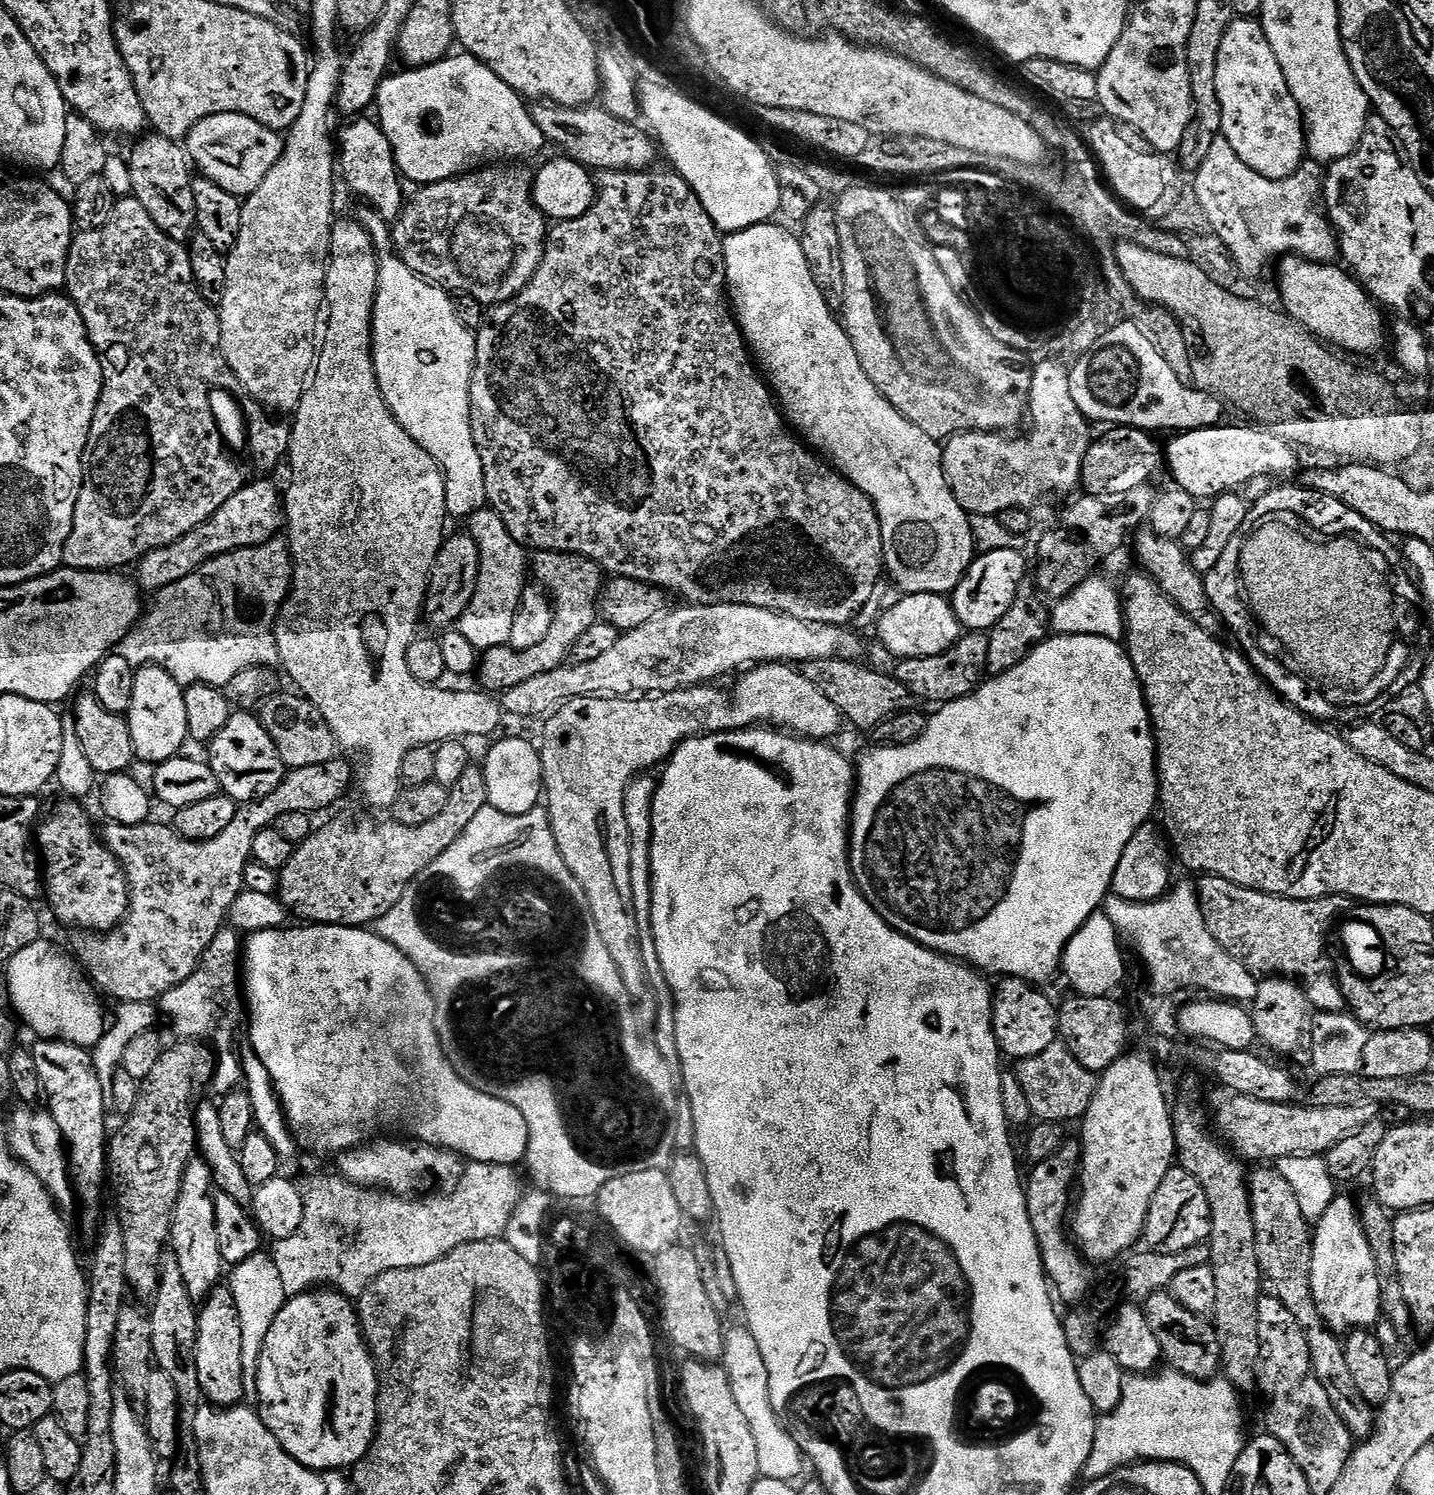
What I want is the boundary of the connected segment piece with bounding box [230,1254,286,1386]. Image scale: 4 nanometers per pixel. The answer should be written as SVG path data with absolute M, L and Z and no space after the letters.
M257 1254L246 1258L246 1262L235 1265L231 1272L230 1287L238 1306L238 1318L242 1322L244 1382L245 1385L252 1386L256 1382L262 1342L266 1342L266 1334L270 1334L270 1326L274 1326L274 1318L278 1318L286 1297L282 1290L282 1277L278 1274L278 1266L274 1266L271 1255Z

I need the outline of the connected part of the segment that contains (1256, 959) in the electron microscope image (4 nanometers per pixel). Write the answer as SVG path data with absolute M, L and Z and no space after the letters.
M1207 874L1201 875L1194 885L1197 898L1200 900L1202 918L1210 934L1214 934L1214 942L1218 942L1218 946L1222 946L1234 958L1238 958L1238 962L1242 962L1246 970L1250 970L1260 978L1287 977L1299 982L1305 995L1308 996L1309 1005L1316 1012L1343 1013L1345 1011L1344 991L1340 985L1338 964L1332 961L1332 956L1328 953L1328 931L1331 930L1332 923L1334 928L1337 921L1347 917L1354 907L1353 901L1347 896L1291 900L1285 896L1275 896L1246 886L1238 886L1221 876Z

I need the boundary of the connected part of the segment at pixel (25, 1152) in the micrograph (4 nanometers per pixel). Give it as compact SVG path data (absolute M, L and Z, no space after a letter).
M20 1106L20 1109L8 1120L6 1133L8 1146L12 1149L12 1155L26 1165L42 1182L52 1199L56 1201L61 1209L67 1210L74 1204L74 1185L70 1171L70 1156L66 1151L64 1135L58 1130L56 1119L51 1112L41 1110L36 1106Z

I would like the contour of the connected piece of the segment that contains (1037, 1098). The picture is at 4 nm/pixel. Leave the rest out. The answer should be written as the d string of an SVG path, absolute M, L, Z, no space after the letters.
M1057 1042L1046 1046L1042 1054L1019 1061L1014 1068L1022 1091L1030 1104L1030 1110L1037 1121L1060 1124L1064 1120L1079 1121L1087 1113L1087 1108L1094 1100L1097 1073L1086 1070L1078 1058L1064 1045Z

